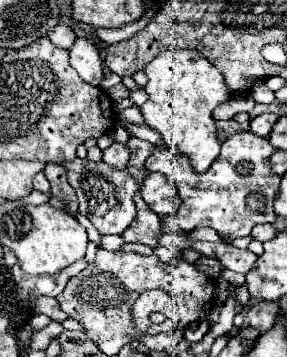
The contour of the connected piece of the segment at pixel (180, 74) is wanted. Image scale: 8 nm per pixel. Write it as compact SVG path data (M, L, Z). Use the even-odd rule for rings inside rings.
M167 50L145 66L145 74L149 78L145 86L149 100L141 106L145 124L157 130L169 146L189 156L197 172L205 172L217 158L221 146L213 110L229 100L231 90L225 78L199 50Z

